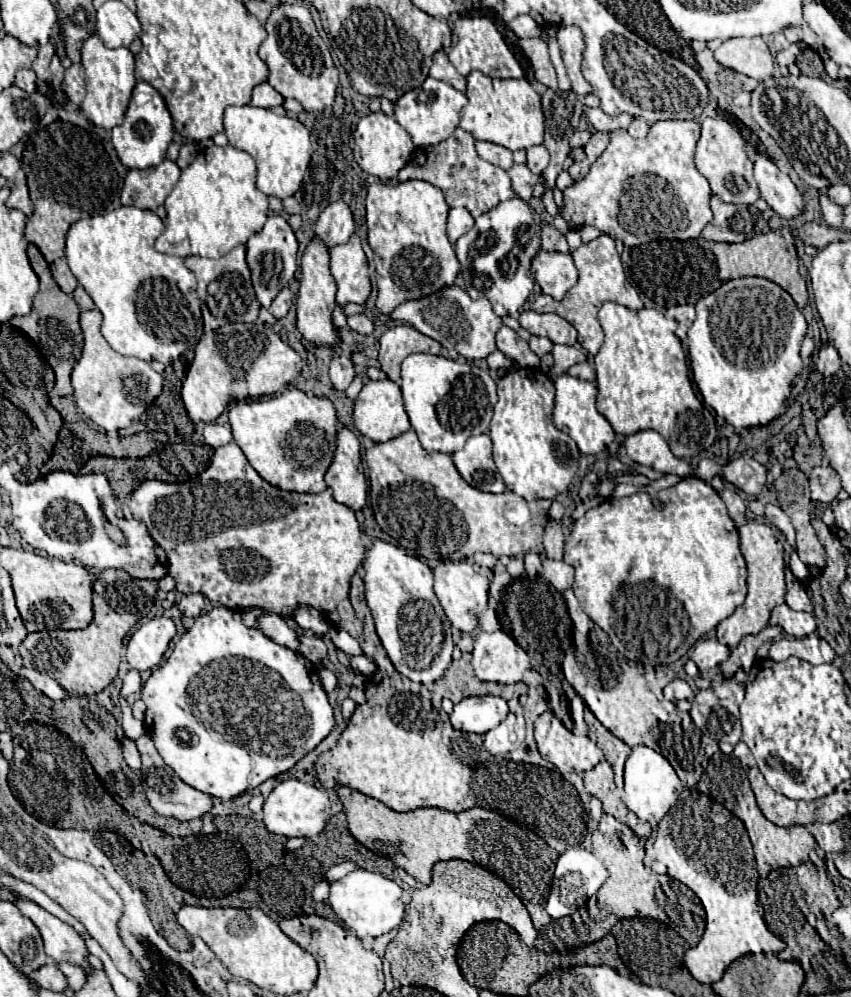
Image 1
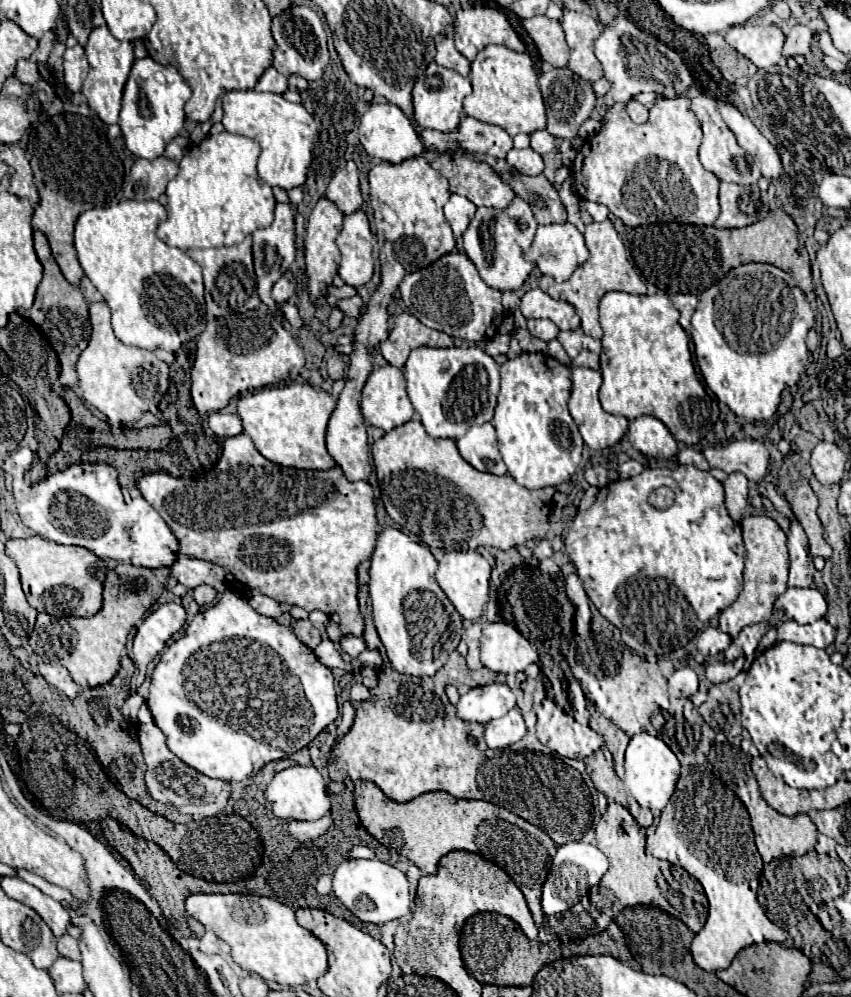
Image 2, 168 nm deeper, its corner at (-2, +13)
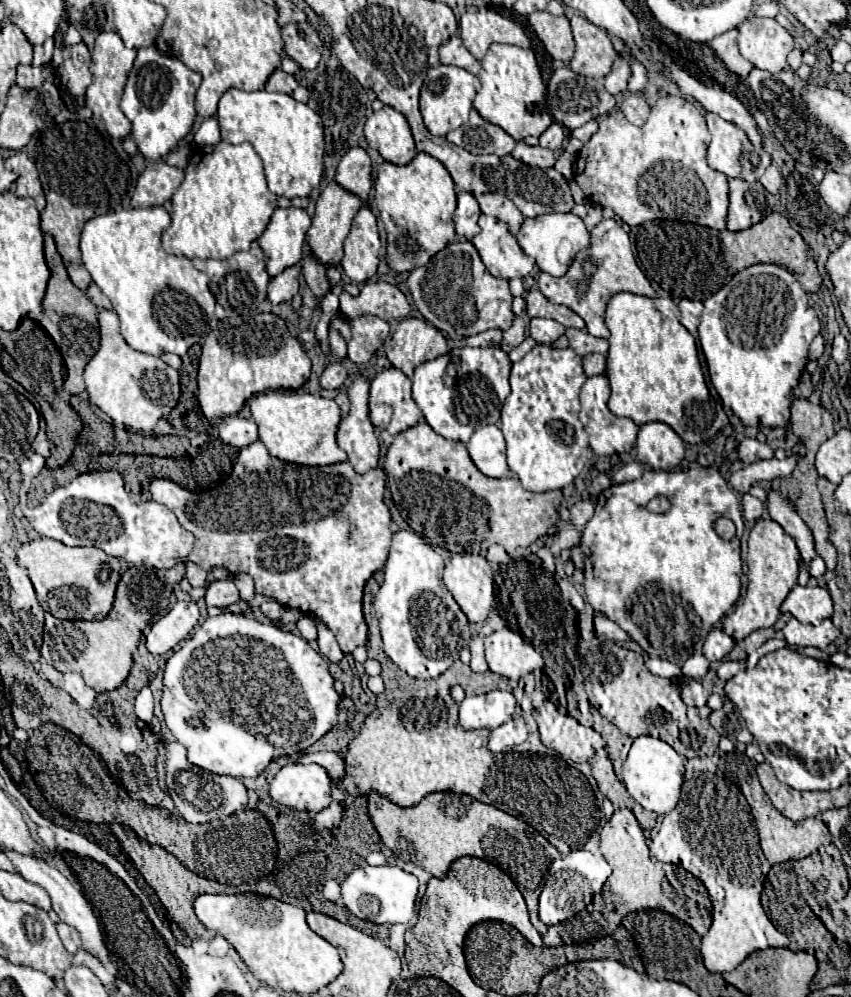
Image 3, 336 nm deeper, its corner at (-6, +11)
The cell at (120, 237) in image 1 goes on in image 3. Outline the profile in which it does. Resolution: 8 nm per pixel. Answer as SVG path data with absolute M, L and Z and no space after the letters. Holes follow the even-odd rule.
M146 207L146 209L122 209L111 211L106 215L92 217L82 231L82 263L92 275L92 281L100 287L100 291L110 297L114 311L120 317L122 337L124 341L142 353L162 355L176 353L180 357L194 343L202 343L210 331L210 319L214 315L214 295L208 289L208 275L198 271L190 259L170 255L162 249L160 235L170 225L170 215L164 207Z

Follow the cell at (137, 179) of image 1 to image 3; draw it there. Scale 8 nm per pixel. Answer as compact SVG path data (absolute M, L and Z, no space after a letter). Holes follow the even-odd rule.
M164 161L150 163L138 177L138 183L131 196L131 206L146 208L152 205L164 205L172 197L176 187L182 183L182 179L184 173L180 169L170 167Z

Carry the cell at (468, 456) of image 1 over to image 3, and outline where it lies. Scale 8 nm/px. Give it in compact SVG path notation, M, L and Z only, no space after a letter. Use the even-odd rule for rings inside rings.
M482 425L466 443L470 459L486 477L508 477L504 435L496 425Z

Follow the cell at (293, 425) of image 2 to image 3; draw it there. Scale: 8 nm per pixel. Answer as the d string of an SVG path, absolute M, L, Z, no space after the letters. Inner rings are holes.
M290 389L260 393L252 397L248 405L252 419L258 425L258 437L272 457L296 465L334 465L346 461L344 451L336 447L336 427L342 411L334 399Z

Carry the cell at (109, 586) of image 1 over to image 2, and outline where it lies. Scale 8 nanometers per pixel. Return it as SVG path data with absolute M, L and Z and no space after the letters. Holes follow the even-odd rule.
M116 565L108 571L106 583L104 583L104 605L102 609L88 617L88 619L57 619L52 617L52 631L58 641L54 641L53 665L64 665L70 669L72 679L80 687L98 687L118 673L122 653L126 651L128 633L132 627L144 619L148 609L158 601L162 591L166 589L166 581L170 577L170 567L160 569L144 569L134 565Z

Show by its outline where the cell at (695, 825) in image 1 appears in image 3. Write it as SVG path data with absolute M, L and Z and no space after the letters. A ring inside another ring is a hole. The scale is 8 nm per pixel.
M694 757L686 763L682 797L674 811L664 815L660 831L650 835L649 851L651 857L666 863L663 870L678 894L683 893L683 886L669 863L684 867L706 885L714 909L712 927L702 937L700 953L710 973L726 973L734 971L752 951L788 947L790 939L772 927L762 909L764 875L770 863L760 849L750 805L738 787L728 787L712 771L714 767L706 757Z

